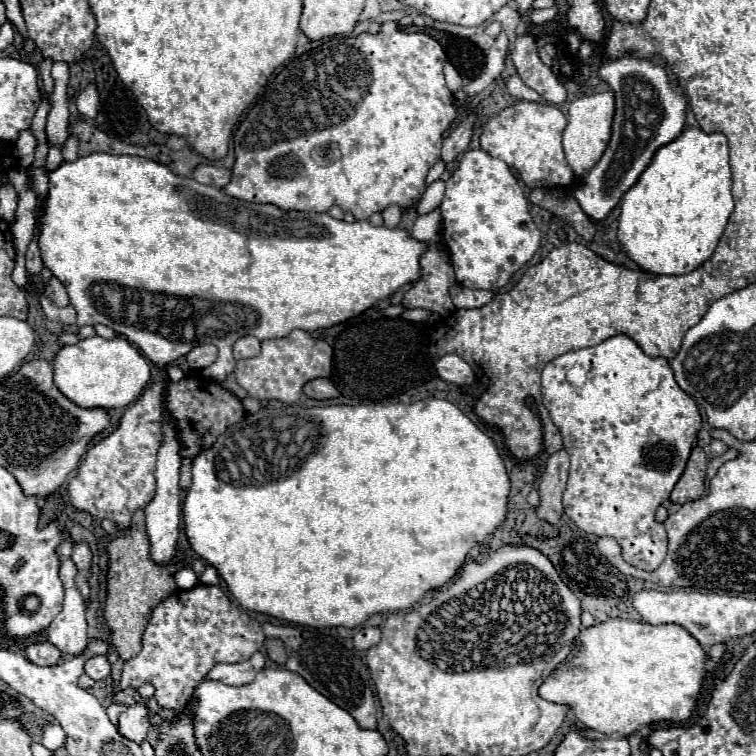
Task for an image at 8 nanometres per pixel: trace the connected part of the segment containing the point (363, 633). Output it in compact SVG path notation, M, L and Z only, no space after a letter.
M363 627L355 633L353 643L357 651L367 651L373 645L377 645L381 641L381 629L379 627Z

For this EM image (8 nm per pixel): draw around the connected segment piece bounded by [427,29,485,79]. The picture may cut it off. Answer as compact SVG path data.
M427 29L427 33L433 35L445 47L447 59L461 73L461 77L475 79L481 73L481 69L485 67L485 61L483 61L485 57L483 57L481 49L475 43L471 43L469 39L459 39L459 37L453 37L453 35L437 31L437 29Z

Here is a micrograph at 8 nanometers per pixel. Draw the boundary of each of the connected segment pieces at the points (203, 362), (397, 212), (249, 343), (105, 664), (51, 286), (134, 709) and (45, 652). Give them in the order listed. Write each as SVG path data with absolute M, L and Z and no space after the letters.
M203 343L197 345L197 349L191 349L185 357L191 369L205 369L217 359L217 347L213 343Z
M391 205L383 211L383 219L385 219L385 227L397 227L401 221L401 207L399 205Z
M241 337L233 345L233 357L235 359L247 359L247 357L257 357L261 351L261 343L257 337Z
M97 655L97 657L91 657L89 661L85 661L85 673L95 681L105 679L109 675L109 671L111 671L111 665L105 655Z
M53 277L53 279L47 283L45 291L47 291L47 297L49 297L57 307L65 307L65 305L69 305L69 297L67 297L65 287L61 285L59 279Z
M135 703L125 713L121 713L117 721L117 731L129 741L141 745L149 733L149 709L145 707L145 703Z
M49 641L29 645L25 649L25 655L35 665L57 665L57 661L61 659L61 651L53 643L49 643Z

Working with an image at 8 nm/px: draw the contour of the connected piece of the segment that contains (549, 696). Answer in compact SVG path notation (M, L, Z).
M607 619L603 623L581 629L577 637L575 655L555 667L551 675L539 687L539 697L551 703L567 705L577 721L587 729L593 729L603 735L631 735L643 725L657 721L681 723L687 721L695 703L697 693L703 685L707 655L703 647L685 631L681 625L649 625L643 621L629 619Z

